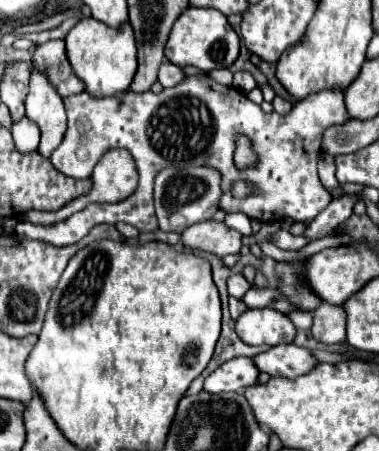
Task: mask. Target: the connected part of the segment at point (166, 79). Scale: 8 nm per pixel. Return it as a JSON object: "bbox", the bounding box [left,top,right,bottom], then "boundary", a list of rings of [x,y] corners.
{"bbox":[158,62,184,86],"boundary":[[[166,62],[160,66],[160,72],[158,72],[158,80],[162,86],[176,86],[184,80],[184,70],[172,62]]]}

